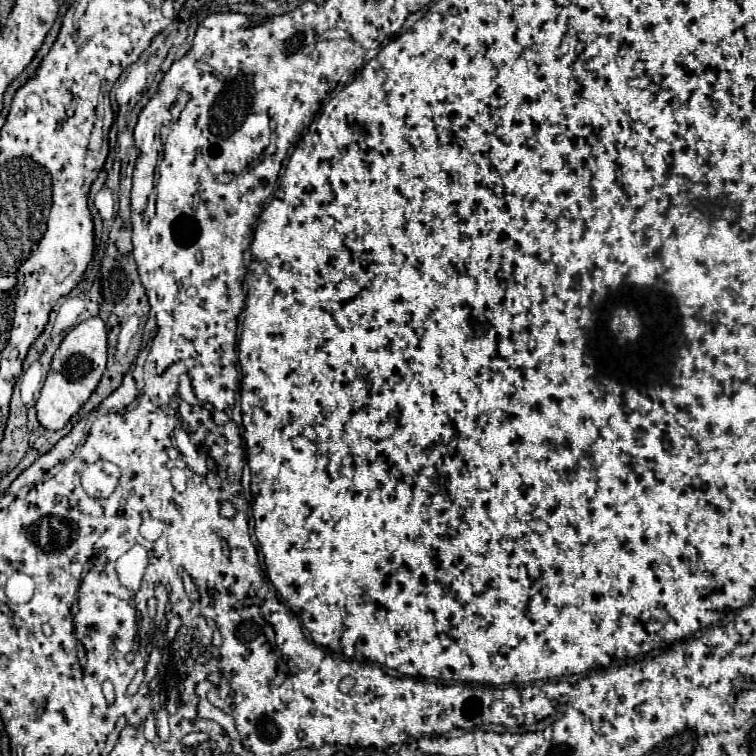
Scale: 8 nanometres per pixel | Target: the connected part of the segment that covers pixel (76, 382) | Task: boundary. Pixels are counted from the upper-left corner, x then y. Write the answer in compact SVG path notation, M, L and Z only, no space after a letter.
M90 318L74 326L60 348L52 358L50 372L46 376L44 388L36 402L38 420L46 430L60 430L68 424L68 420L84 406L90 394L96 390L104 368L106 368L106 326L100 318Z

